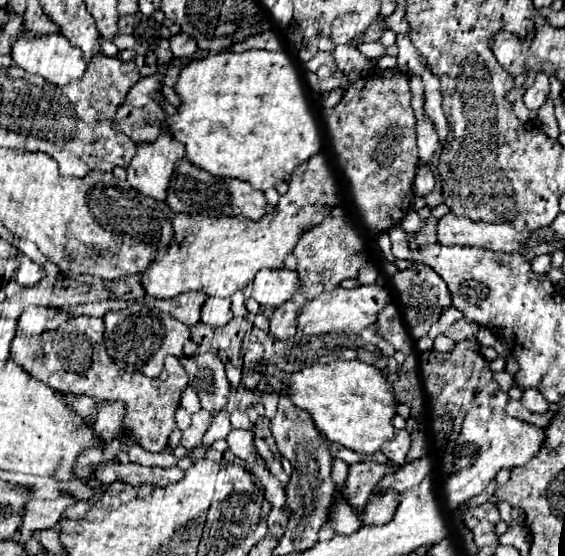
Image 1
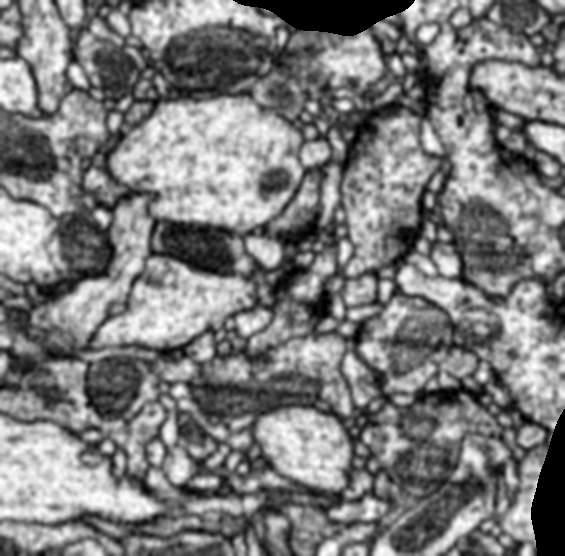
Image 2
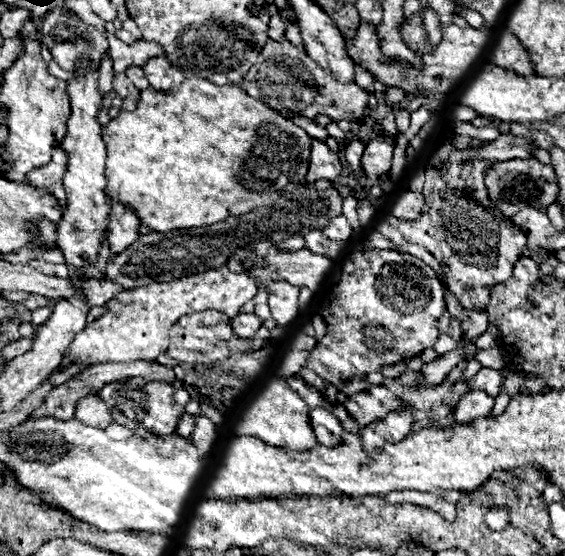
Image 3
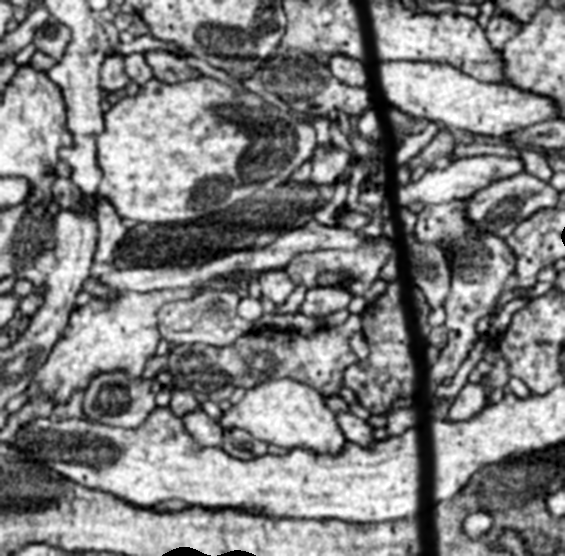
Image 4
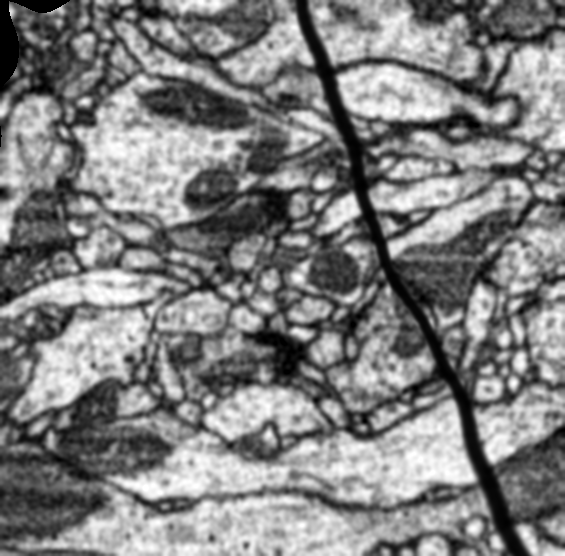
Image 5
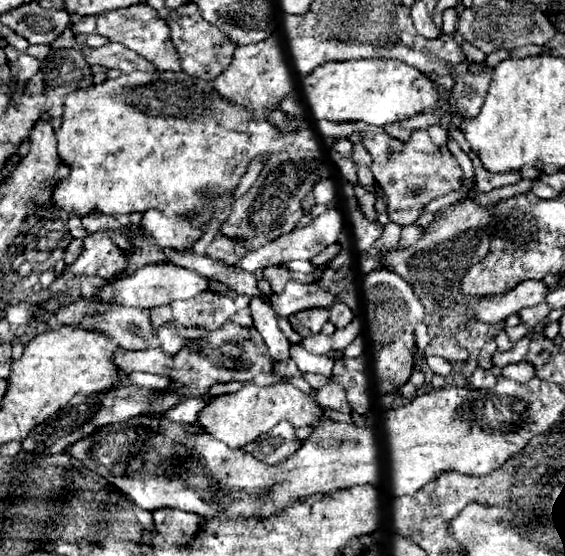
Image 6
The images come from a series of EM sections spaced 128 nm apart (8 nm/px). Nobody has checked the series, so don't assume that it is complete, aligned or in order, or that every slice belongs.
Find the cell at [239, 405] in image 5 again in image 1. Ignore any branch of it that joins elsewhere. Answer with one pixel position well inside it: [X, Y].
[350, 403]

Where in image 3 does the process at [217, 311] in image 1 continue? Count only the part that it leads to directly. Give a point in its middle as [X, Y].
[246, 326]

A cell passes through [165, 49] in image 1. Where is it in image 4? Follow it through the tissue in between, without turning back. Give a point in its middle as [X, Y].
[137, 68]

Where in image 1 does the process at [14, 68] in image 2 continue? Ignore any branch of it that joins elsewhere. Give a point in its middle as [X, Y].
[51, 56]

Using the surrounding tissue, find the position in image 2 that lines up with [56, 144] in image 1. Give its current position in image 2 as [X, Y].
[38, 184]

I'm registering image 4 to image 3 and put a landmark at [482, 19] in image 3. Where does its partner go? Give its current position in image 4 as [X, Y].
[441, 7]

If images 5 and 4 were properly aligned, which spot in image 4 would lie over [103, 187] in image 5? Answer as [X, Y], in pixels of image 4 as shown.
[100, 190]

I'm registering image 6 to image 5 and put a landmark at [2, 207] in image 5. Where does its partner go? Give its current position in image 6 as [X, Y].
[6, 208]

